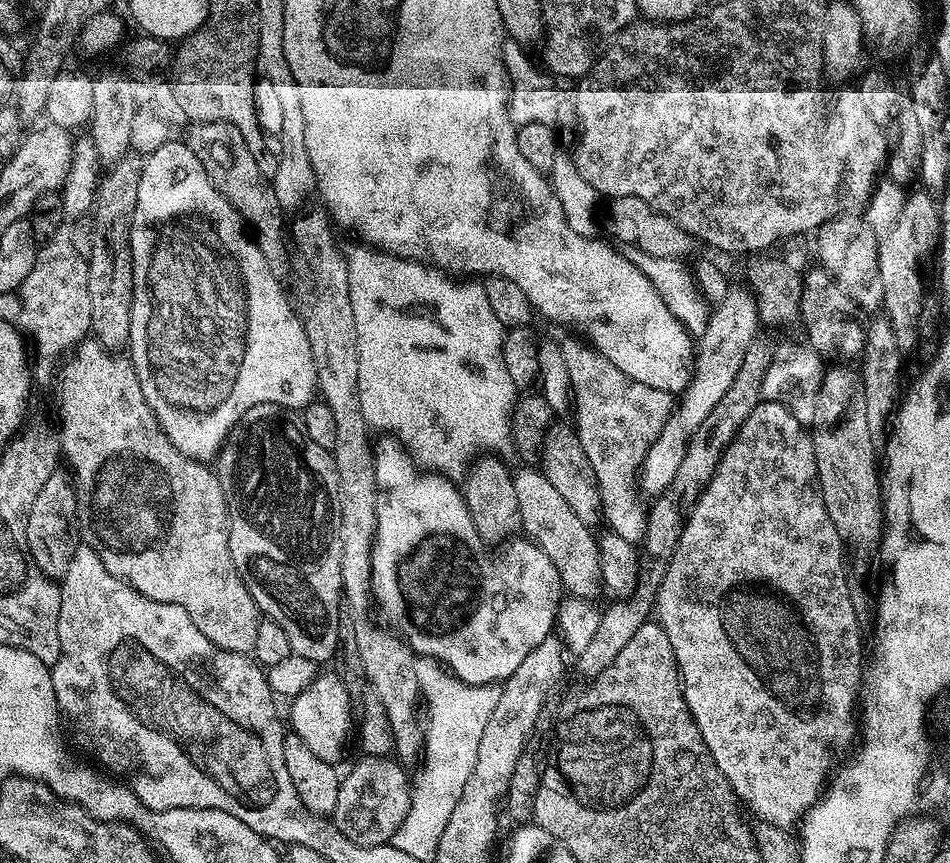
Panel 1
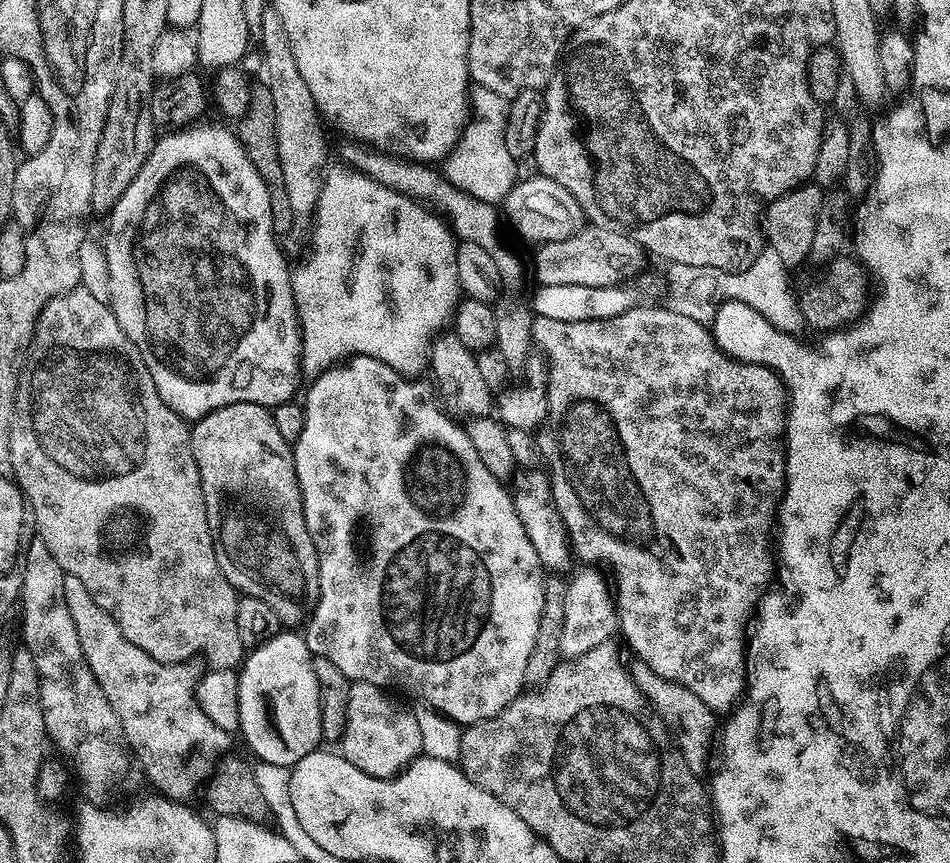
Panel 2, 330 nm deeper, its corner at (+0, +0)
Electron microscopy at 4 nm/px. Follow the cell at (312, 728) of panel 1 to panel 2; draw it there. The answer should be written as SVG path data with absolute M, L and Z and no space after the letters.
M281 630L270 642L251 649L242 661L238 675L238 714L240 715L239 735L244 735L248 748L257 761L274 763L291 769L306 754L317 751L322 741L322 710L318 678L314 678L312 652L306 646L303 635L296 630Z

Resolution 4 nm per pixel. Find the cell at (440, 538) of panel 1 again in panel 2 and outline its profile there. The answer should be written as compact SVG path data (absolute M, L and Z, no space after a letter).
M354 356L347 362L341 363L339 366L328 368L317 380L311 381L311 383L307 385L309 387L308 393L302 397L306 426L302 426L302 434L296 440L294 455L296 457L298 482L300 483L302 498L304 499L306 526L310 530L312 541L316 547L316 553L320 559L320 597L316 603L316 608L312 611L312 615L309 616L306 621L306 627L303 629L302 635L312 655L321 656L330 662L334 662L334 666L338 666L338 670L342 670L342 674L346 674L346 678L349 682L365 680L385 690L397 688L398 691L405 692L408 696L420 696L416 698L423 701L428 707L435 708L436 711L442 713L443 716L447 716L449 720L454 720L461 726L467 726L469 724L482 722L486 718L496 717L499 712L506 710L506 706L510 706L510 702L514 702L517 696L525 691L526 681L524 675L526 674L526 661L530 658L530 650L534 650L534 638L538 638L538 622L542 618L546 570L538 562L538 554L534 551L534 546L530 546L530 538L526 538L526 530L522 530L522 522L518 522L518 514L516 513L516 507L512 501L513 493L511 491L507 492L507 490L504 489L506 488L505 485L486 470L486 465L482 462L482 459L479 458L474 444L468 437L467 431L441 407L437 397L434 395L433 389L429 387L429 385L428 389L422 381L423 379L409 378L403 376L400 372L395 372L393 368L386 366L386 362L378 362L378 358Z

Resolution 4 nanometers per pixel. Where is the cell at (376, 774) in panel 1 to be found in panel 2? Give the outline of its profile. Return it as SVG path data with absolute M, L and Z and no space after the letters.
M365 680L350 683L346 730L338 745L339 751L351 764L358 766L358 770L378 778L400 775L422 752L422 730L418 730L418 718L415 711L408 709L407 712L402 705L395 704L388 696L391 695L385 689L374 686Z

